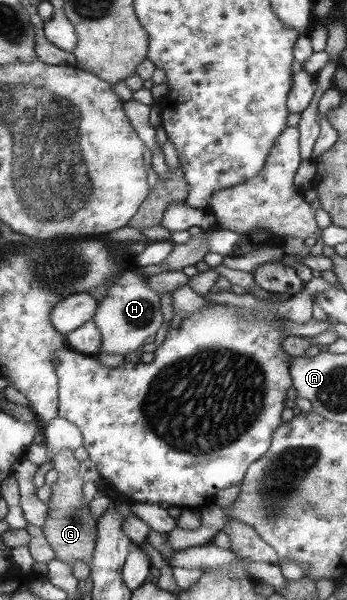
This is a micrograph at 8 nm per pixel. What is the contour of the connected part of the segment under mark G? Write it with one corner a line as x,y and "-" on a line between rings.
60,449
52,458
52,469
57,477
47,500
48,513
44,519
41,533
54,552
54,559
63,561
72,566
75,561
89,563
93,558
94,543
97,543
96,523
92,513
88,511
89,505
82,503
82,477
78,473
78,461
72,457
72,450

